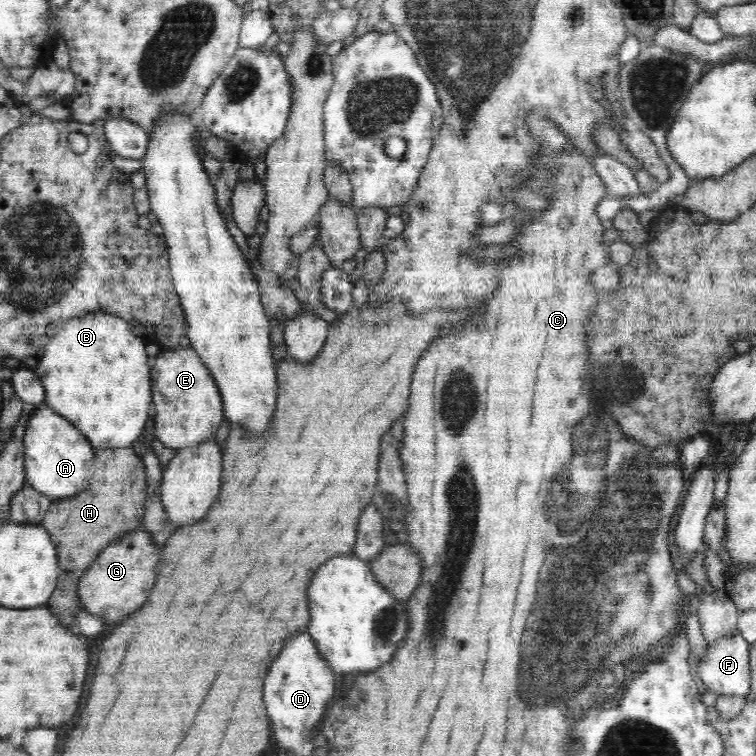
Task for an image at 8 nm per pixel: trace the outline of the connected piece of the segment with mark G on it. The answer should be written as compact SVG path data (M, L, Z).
M144 528L136 530L136 534L128 534L112 542L100 552L84 576L79 574L77 596L80 596L80 604L104 622L126 620L126 614L138 610L144 604L144 598L148 598L148 590L152 590L152 578L156 578L156 574L152 574L152 566L156 566L160 552Z

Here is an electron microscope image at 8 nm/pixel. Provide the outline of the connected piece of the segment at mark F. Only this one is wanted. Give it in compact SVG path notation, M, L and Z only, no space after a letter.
M739 629L732 636L716 638L716 644L708 648L708 660L698 666L698 676L712 692L748 697L751 690L750 653L751 644Z

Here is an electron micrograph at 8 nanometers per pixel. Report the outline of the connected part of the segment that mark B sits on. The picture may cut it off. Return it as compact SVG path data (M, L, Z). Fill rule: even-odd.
M95 311L68 320L48 340L43 357L32 368L43 381L44 402L67 418L96 449L132 447L143 436L154 411L151 367L148 365L145 339L136 336L131 323L119 316Z

